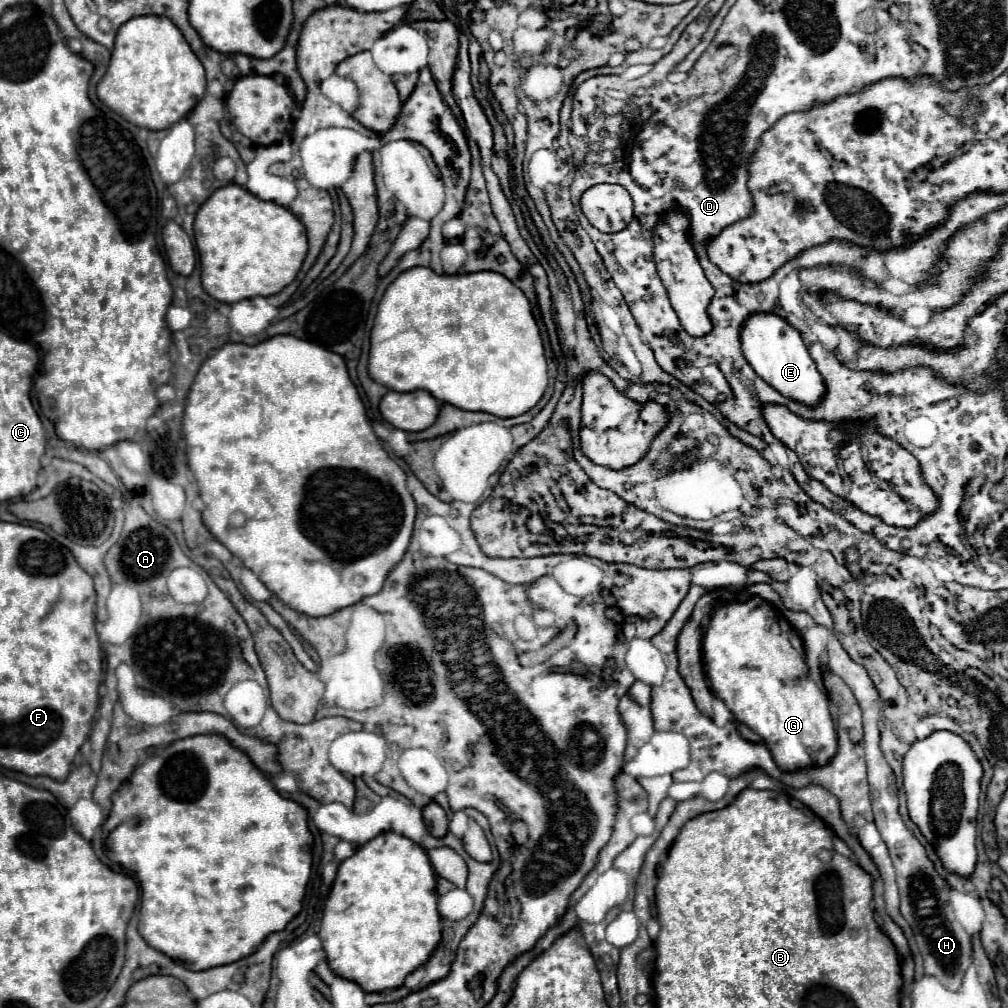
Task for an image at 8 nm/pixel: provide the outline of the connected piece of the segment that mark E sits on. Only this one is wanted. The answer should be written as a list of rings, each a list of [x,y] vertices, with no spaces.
[[[751,313],[745,319],[745,325],[741,325],[741,351],[755,373],[785,397],[791,397],[805,405],[815,405],[821,401],[825,393],[823,379],[813,365],[801,333],[783,317],[775,313]]]

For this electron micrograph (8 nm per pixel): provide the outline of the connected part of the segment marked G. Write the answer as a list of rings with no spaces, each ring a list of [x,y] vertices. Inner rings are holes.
[[[761,597],[747,601],[729,601],[715,609],[703,637],[703,661],[707,679],[715,695],[729,707],[729,711],[763,737],[773,753],[773,759],[783,771],[795,771],[807,765],[827,765],[837,751],[837,731],[829,711],[827,693],[815,685],[807,675],[807,665],[801,653],[791,645],[789,637],[779,629],[775,609]]]

